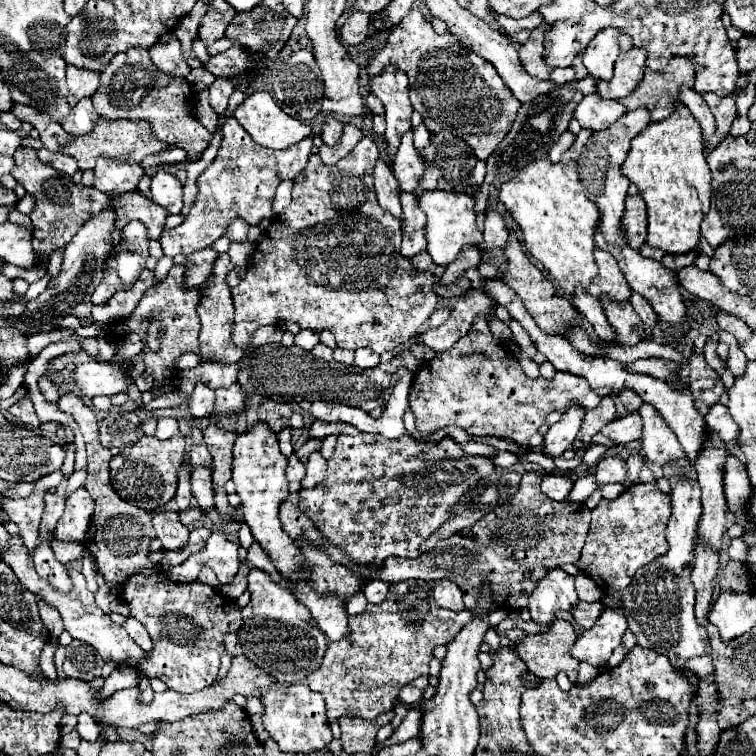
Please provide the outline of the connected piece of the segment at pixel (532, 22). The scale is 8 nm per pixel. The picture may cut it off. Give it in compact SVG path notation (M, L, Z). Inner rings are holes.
M494 12L494 16L496 16L496 20L500 22L500 26L502 26L512 38L516 38L516 40L522 42L522 44L524 44L524 40L528 40L530 32L544 22L544 18L540 16L540 12L532 12L530 16L526 16L526 18L522 18L522 20L508 18L508 16L496 14L496 12Z

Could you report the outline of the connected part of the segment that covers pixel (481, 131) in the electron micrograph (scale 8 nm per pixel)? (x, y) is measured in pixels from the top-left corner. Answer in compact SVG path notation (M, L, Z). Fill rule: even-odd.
M412 8L410 14L388 32L386 42L384 50L370 62L368 74L374 76L386 66L400 68L410 80L412 106L422 114L428 132L456 132L480 160L486 160L492 148L496 148L512 128L520 108L520 102L500 80L492 64L460 44L456 36L436 34L418 8Z

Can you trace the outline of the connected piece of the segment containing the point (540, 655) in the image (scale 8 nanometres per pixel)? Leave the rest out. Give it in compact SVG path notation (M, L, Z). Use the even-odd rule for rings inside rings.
M554 620L548 630L528 634L516 644L518 656L524 660L526 670L538 678L554 678L558 672L566 672L572 684L576 684L578 660L572 658L570 648L576 642L576 632L570 622Z

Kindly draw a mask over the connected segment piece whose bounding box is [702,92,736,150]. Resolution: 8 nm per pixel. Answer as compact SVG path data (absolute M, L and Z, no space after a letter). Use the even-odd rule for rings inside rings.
M732 92L732 96L716 96L716 94L702 94L702 98L706 100L706 104L710 106L712 114L716 116L716 134L708 140L706 148L712 150L722 136L728 134L730 124L736 116L736 92Z

